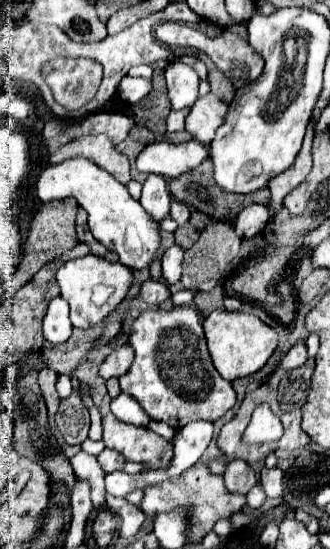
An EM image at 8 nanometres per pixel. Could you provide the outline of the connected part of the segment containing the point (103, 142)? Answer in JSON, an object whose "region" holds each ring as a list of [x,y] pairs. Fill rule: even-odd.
{"region":[[[84,136],[72,140],[66,146],[62,146],[54,156],[50,156],[50,164],[60,164],[62,160],[78,158],[78,156],[94,160],[94,164],[110,172],[122,184],[128,184],[132,180],[128,158],[120,154],[106,136]]]}

